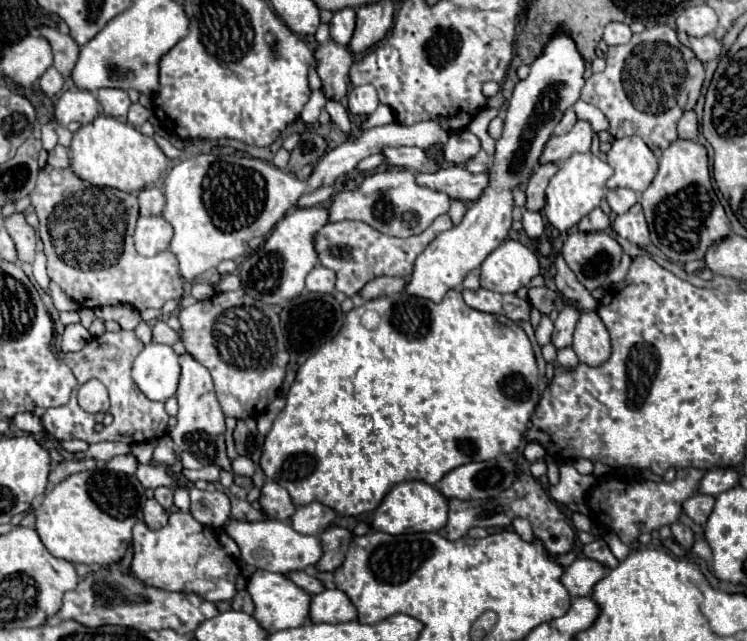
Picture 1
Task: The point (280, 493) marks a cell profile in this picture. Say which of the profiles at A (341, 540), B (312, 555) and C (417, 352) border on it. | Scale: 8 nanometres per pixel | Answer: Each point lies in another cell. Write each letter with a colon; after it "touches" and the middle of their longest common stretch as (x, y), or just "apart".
A: apart
B: touches (277, 518)
C: touches (284, 488)

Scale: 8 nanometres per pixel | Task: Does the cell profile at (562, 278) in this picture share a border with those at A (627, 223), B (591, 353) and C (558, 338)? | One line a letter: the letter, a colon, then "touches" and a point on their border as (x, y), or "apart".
A: apart
B: touches (588, 310)
C: touches (574, 302)

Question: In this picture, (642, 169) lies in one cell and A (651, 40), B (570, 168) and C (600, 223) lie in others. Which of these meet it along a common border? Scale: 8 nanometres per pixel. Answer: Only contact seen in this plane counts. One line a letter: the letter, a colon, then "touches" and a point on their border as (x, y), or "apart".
A: touches (637, 136)
B: touches (611, 175)
C: apart

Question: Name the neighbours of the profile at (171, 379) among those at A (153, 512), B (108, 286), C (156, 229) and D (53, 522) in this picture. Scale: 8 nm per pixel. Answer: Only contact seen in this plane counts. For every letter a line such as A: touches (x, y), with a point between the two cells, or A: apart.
A: apart
B: apart
C: apart
D: apart

